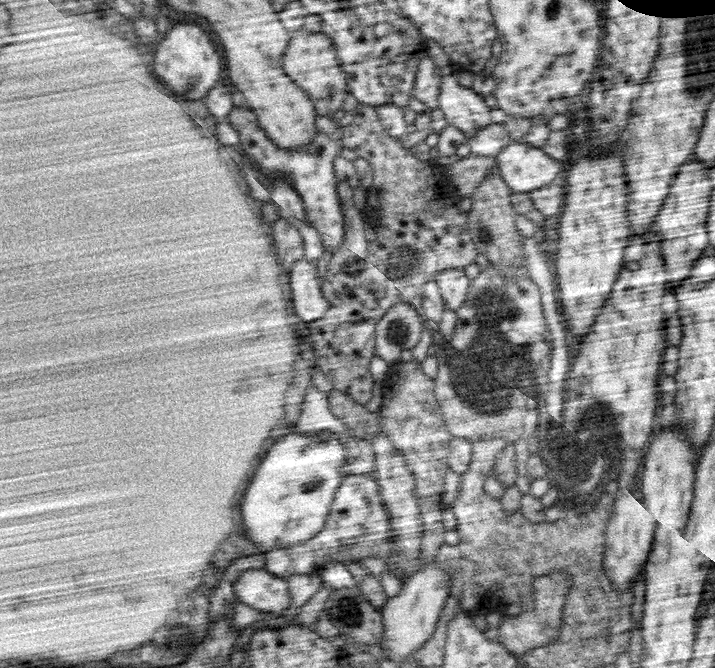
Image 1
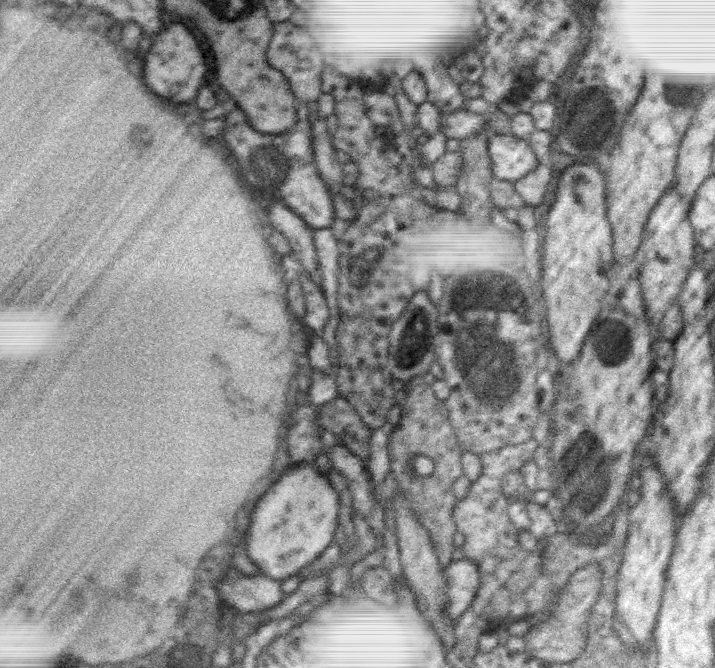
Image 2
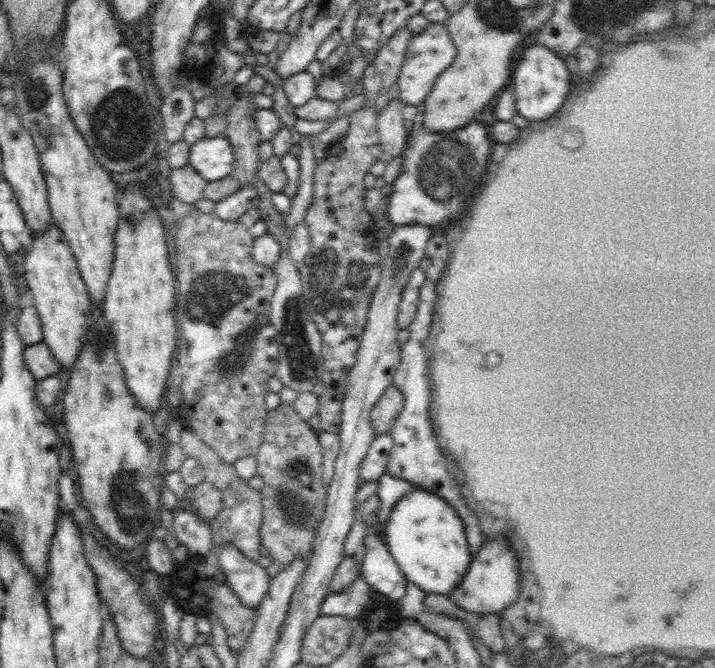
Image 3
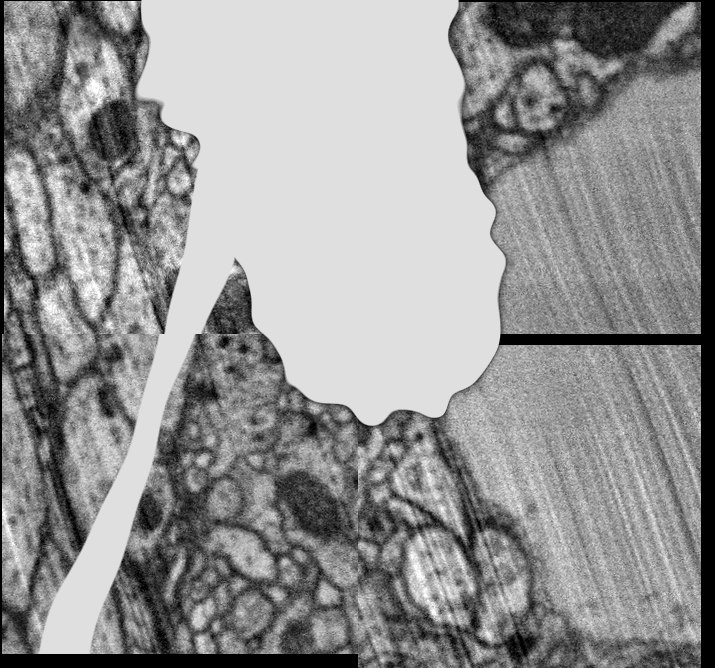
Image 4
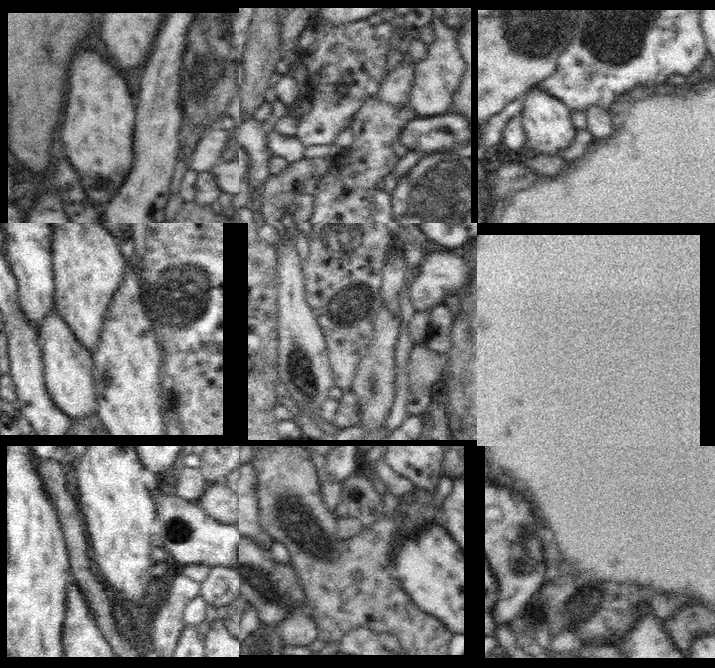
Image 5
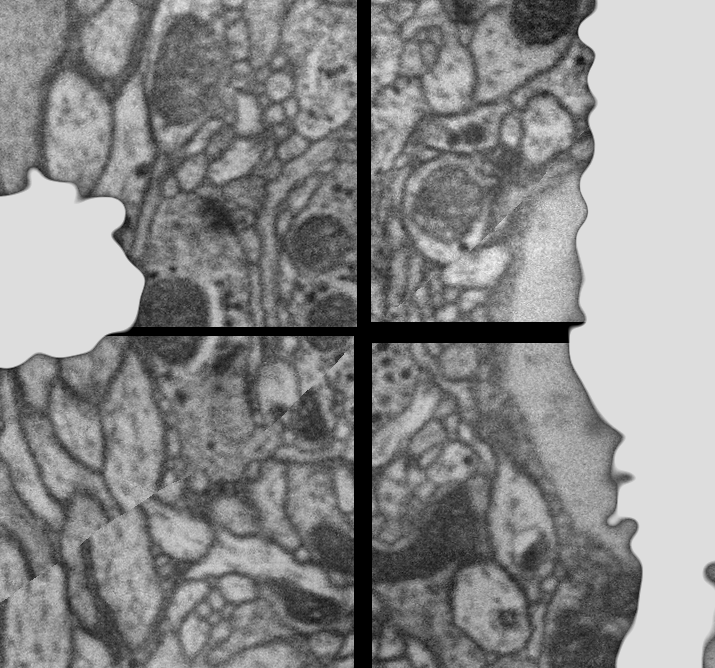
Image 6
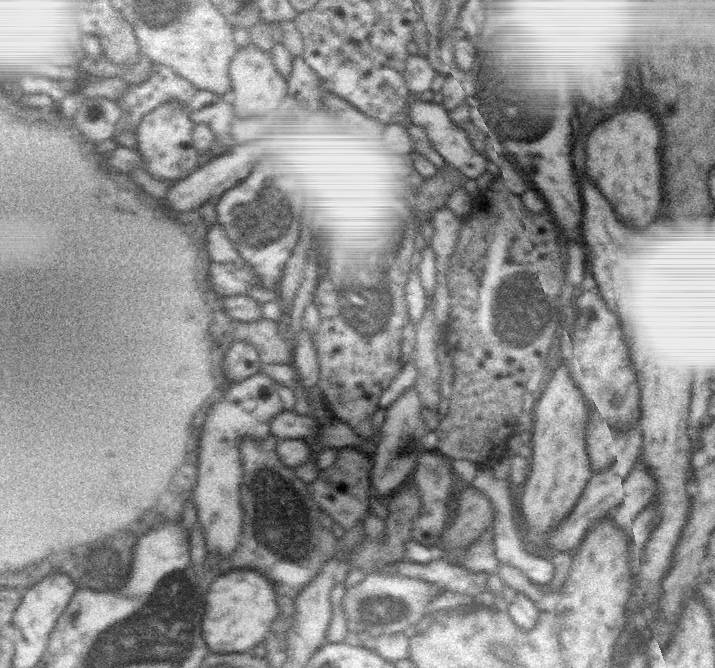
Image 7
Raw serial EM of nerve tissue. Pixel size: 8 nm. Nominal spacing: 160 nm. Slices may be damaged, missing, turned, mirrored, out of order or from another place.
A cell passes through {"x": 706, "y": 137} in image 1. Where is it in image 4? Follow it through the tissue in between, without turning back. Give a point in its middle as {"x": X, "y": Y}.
{"x": 31, "y": 213}

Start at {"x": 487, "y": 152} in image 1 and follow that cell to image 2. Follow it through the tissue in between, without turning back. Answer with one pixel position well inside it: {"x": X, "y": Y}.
{"x": 455, "y": 125}

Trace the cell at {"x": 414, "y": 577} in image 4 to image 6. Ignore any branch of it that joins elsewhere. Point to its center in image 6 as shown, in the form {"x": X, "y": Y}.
{"x": 487, "y": 605}

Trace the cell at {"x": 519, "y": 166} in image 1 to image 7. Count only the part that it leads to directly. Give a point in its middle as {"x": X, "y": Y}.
{"x": 447, "y": 139}

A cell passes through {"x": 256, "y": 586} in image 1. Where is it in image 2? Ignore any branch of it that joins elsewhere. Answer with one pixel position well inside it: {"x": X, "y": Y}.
{"x": 256, "y": 593}

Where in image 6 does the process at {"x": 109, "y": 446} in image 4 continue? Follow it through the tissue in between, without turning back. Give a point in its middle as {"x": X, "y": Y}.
{"x": 119, "y": 546}

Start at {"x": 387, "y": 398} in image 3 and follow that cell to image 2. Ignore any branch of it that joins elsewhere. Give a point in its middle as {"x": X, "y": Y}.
{"x": 337, "y": 416}

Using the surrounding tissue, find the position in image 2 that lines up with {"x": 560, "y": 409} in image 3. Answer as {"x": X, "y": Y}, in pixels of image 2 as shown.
{"x": 154, "y": 409}

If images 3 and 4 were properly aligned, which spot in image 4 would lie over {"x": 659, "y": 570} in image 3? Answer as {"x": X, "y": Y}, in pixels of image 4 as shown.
{"x": 659, "y": 584}

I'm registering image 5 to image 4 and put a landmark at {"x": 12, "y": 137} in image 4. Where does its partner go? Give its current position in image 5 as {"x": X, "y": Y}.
{"x": 22, "y": 151}

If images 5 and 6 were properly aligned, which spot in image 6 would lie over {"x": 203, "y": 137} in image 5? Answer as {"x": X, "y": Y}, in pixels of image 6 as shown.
{"x": 183, "y": 126}

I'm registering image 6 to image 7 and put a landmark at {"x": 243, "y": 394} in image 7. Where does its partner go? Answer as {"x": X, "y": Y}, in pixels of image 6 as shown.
{"x": 493, "y": 403}

